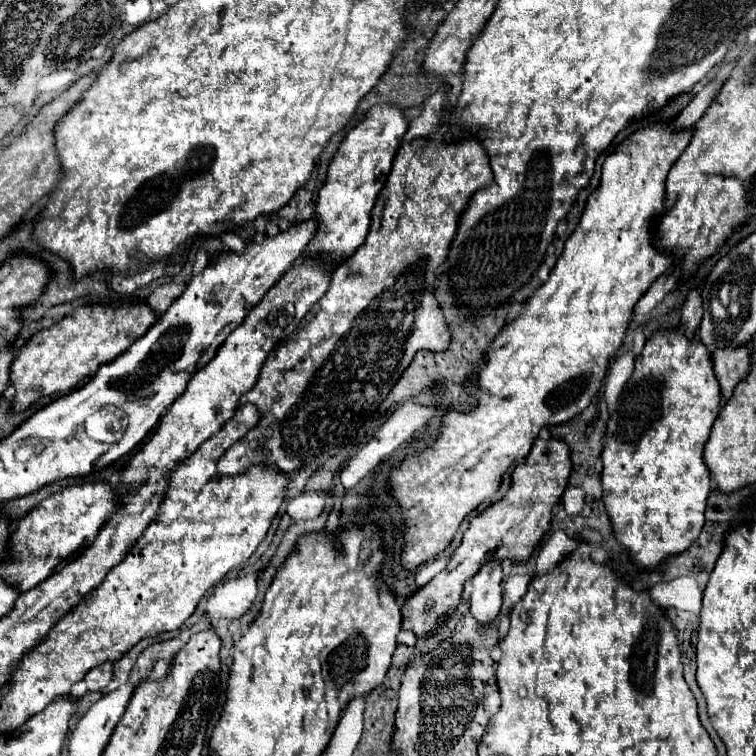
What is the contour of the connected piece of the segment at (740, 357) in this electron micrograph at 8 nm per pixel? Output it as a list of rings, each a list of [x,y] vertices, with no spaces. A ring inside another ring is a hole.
[[[749,346],[741,348],[719,348],[713,350],[713,366],[715,376],[721,386],[723,398],[729,398],[733,388],[747,376],[749,372]]]

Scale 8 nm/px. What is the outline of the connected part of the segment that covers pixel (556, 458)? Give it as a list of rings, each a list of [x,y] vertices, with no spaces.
[[[549,436],[547,440],[539,438],[533,442],[525,462],[515,466],[511,474],[509,492],[499,502],[491,504],[483,514],[477,514],[471,520],[471,526],[465,532],[459,548],[453,552],[449,566],[403,604],[403,628],[413,630],[415,636],[427,636],[437,626],[439,616],[453,612],[461,598],[465,580],[479,570],[481,562],[489,558],[509,558],[519,562],[527,560],[551,526],[553,508],[559,504],[559,498],[569,482],[571,468],[571,452],[561,438]]]

